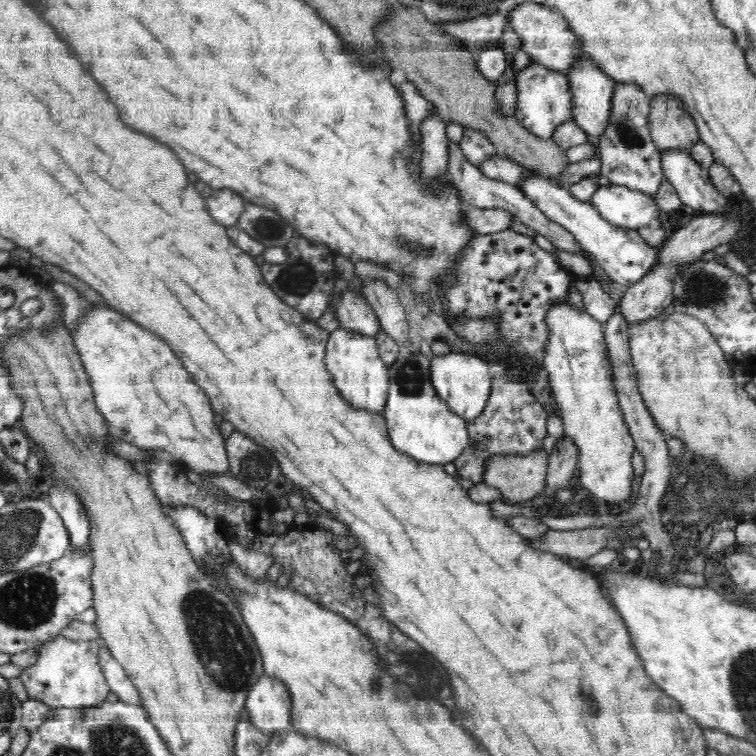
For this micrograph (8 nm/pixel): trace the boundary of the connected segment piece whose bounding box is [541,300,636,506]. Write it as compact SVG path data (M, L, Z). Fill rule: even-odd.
M563 300L553 301L549 306L548 312L545 313L545 323L549 328L549 335L545 342L545 357L541 363L546 364L545 369L550 374L550 392L558 410L562 411L565 434L579 451L581 486L596 498L617 506L631 496L632 481L636 476L631 460L636 452L636 444L628 432L620 409L611 371L613 366L610 364L611 359L608 359L605 329L602 329L602 323L592 315L580 312L578 308Z

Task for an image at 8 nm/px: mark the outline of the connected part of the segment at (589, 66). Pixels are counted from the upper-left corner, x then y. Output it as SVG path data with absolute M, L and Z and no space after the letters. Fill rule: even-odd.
M586 52L577 53L574 62L566 73L569 82L569 92L572 95L572 120L596 141L609 119L612 106L612 95L616 81L601 72Z

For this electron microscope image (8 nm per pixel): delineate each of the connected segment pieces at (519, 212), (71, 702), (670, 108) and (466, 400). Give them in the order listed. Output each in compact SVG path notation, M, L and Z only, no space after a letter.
M450 141L448 143L448 180L458 189L458 195L464 204L464 210L471 210L474 208L500 208L512 213L514 220L525 224L534 229L537 234L545 236L555 248L571 252L572 254L584 254L584 247L582 243L576 240L574 235L560 226L557 222L550 220L544 213L542 213L533 202L519 189L518 186L508 184L499 180L494 180L484 176L484 173L474 164L466 161L466 156L462 154L460 145Z
M60 635L44 643L38 651L36 664L19 674L29 698L54 709L95 707L106 701L111 689L99 663L101 647L98 641L75 641Z
M672 94L658 95L651 98L648 126L651 139L660 151L684 151L689 153L691 148L701 141L694 119L683 109L681 101Z
M451 351L448 354L431 358L429 370L436 394L444 400L451 412L467 422L474 421L484 412L491 393L492 366L490 364L480 360L480 357Z

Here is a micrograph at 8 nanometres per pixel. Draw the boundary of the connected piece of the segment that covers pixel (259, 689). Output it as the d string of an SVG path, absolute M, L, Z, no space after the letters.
M261 676L245 700L252 724L263 733L272 735L284 728L292 729L291 693L284 682L271 676Z

